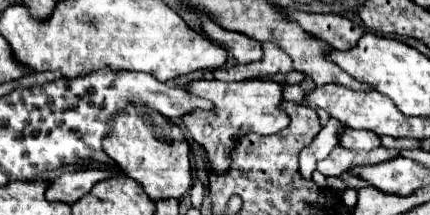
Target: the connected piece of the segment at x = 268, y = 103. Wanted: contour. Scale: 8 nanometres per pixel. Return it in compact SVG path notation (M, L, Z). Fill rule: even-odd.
M198 79L198 81L190 81L186 85L188 93L194 93L198 97L210 99L214 103L212 109L204 111L204 109L196 109L192 113L182 115L182 123L186 127L186 131L192 135L192 139L202 145L210 157L210 163L214 169L218 169L220 173L224 173L230 167L230 155L228 151L232 149L234 141L238 137L242 137L244 133L260 133L260 135L272 135L282 131L290 119L286 117L286 113L282 113L282 109L278 109L280 101L282 101L282 85L278 85L276 81L268 81L268 79L252 79L252 81L238 81L238 83L222 83L222 81L206 81L206 79Z

